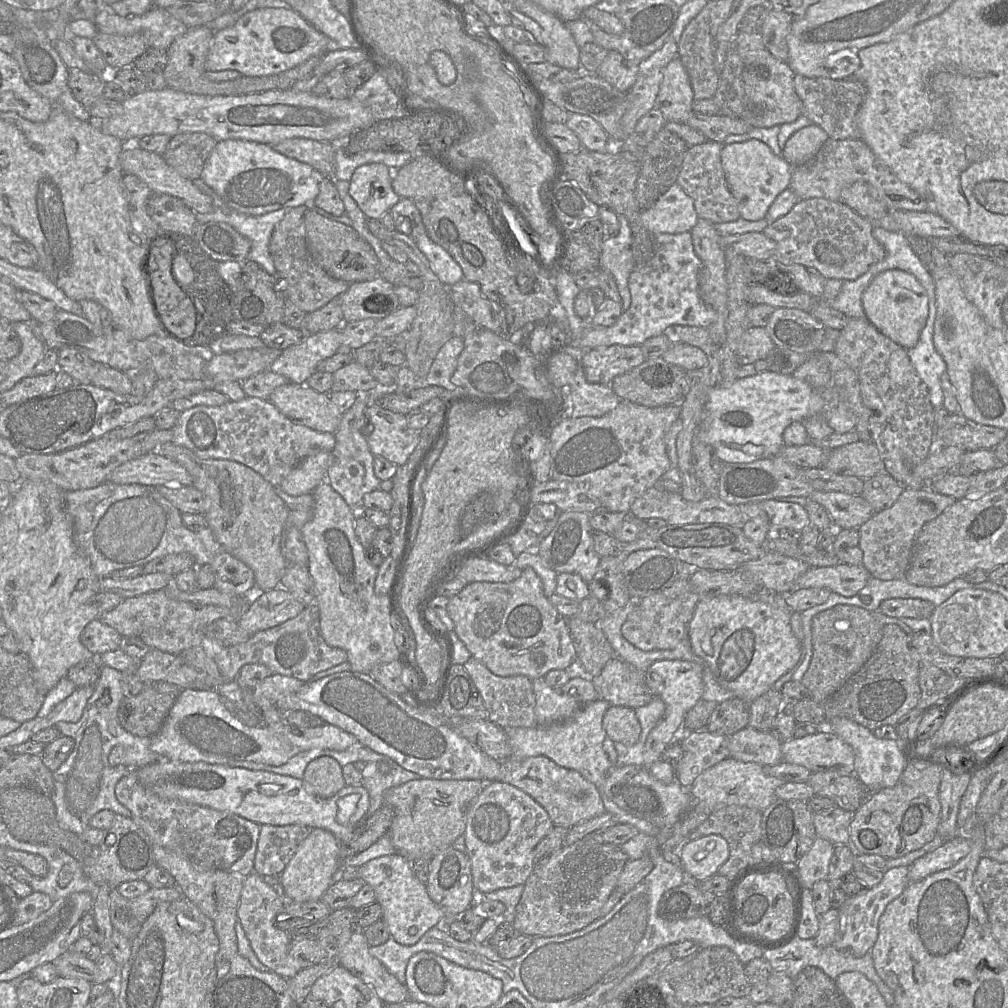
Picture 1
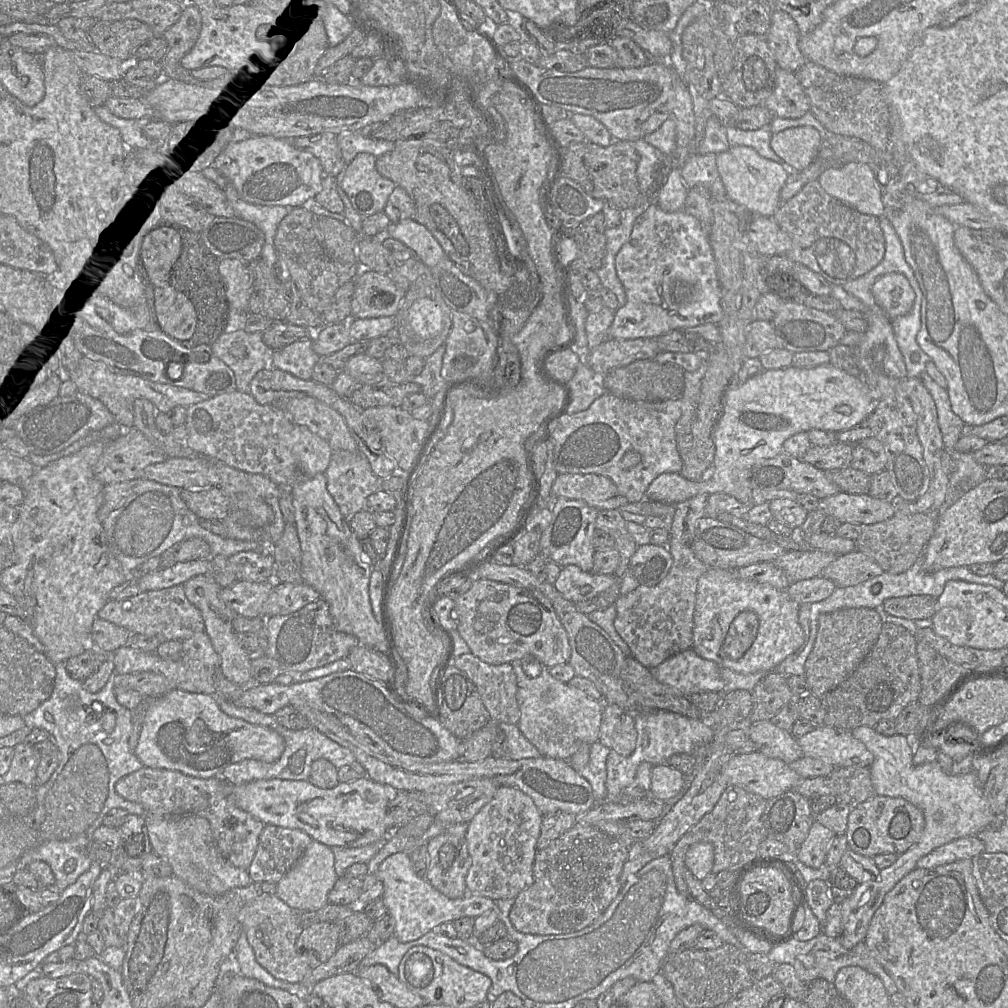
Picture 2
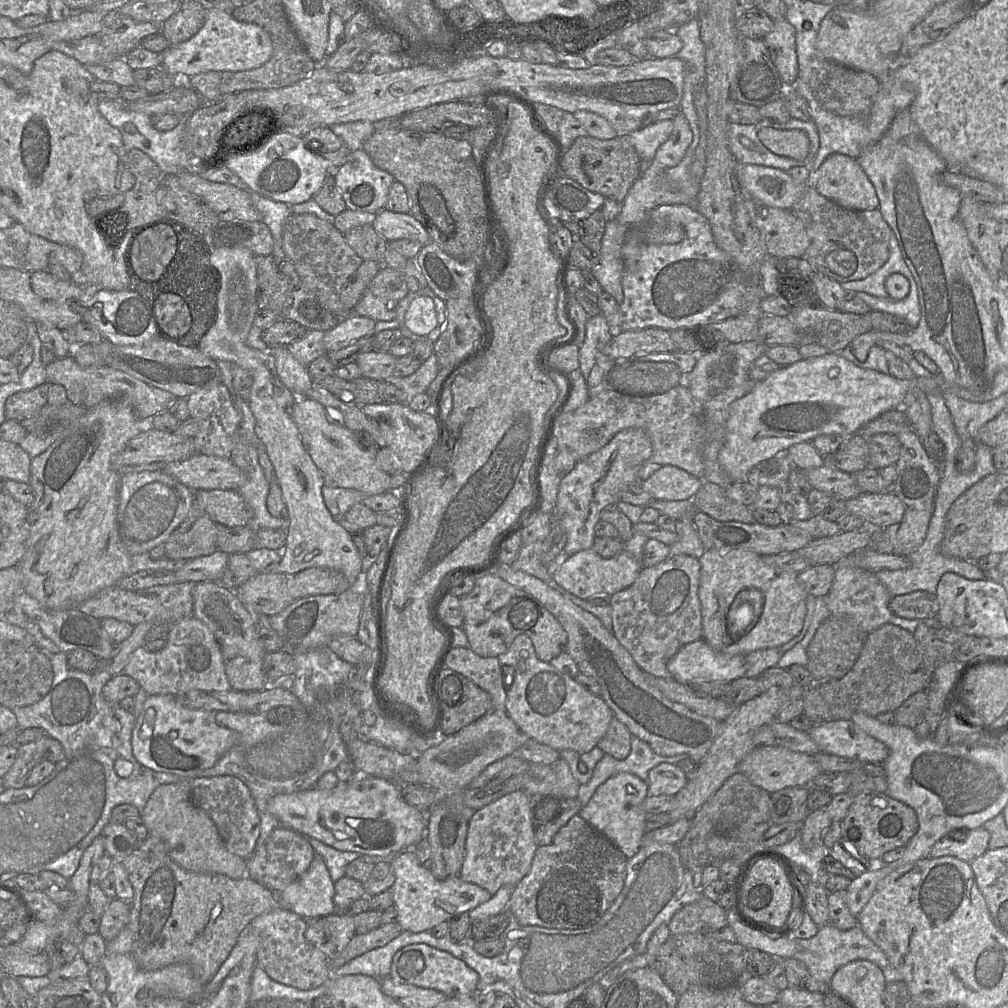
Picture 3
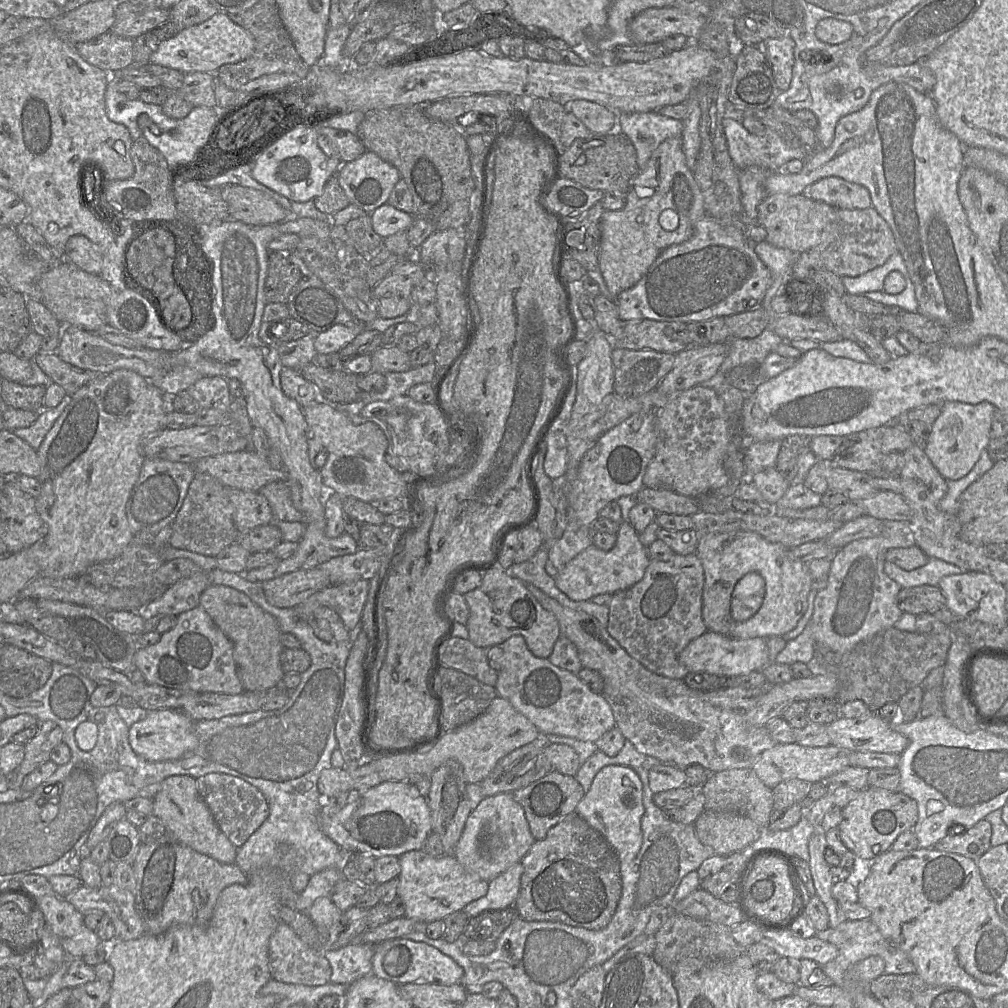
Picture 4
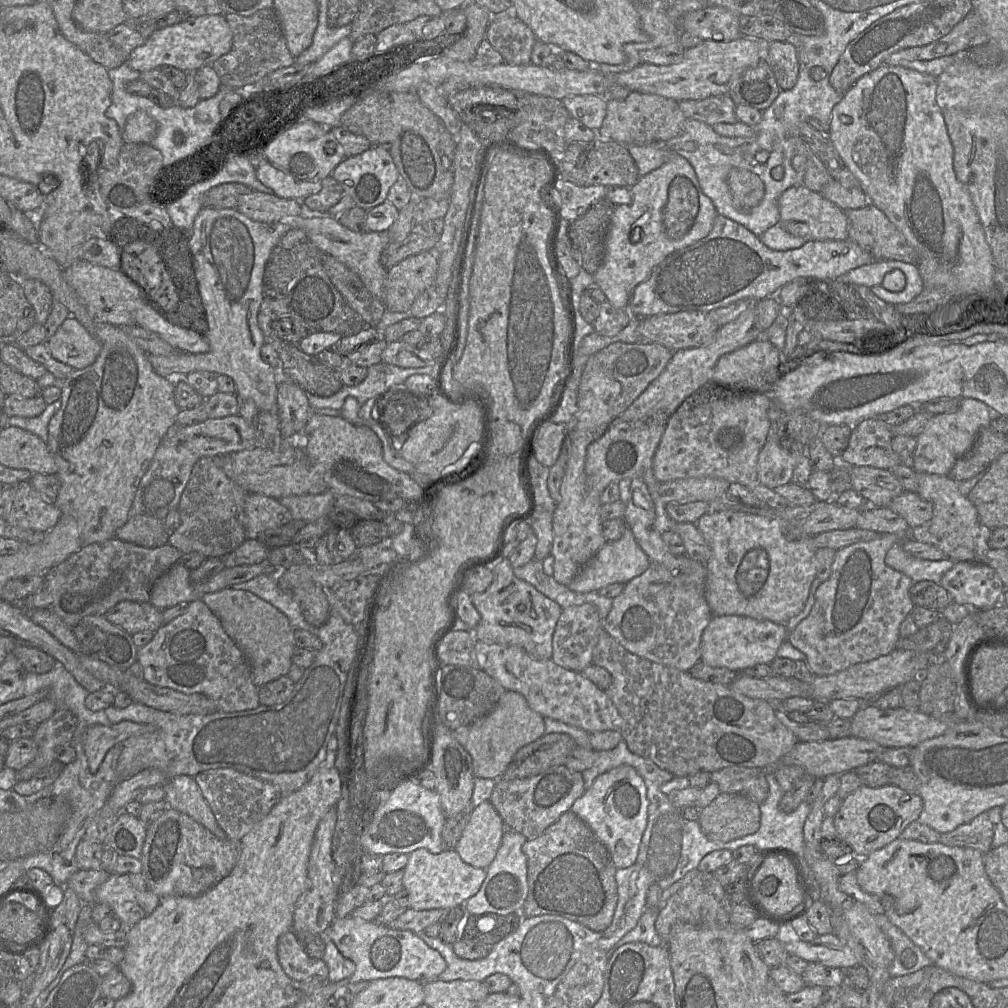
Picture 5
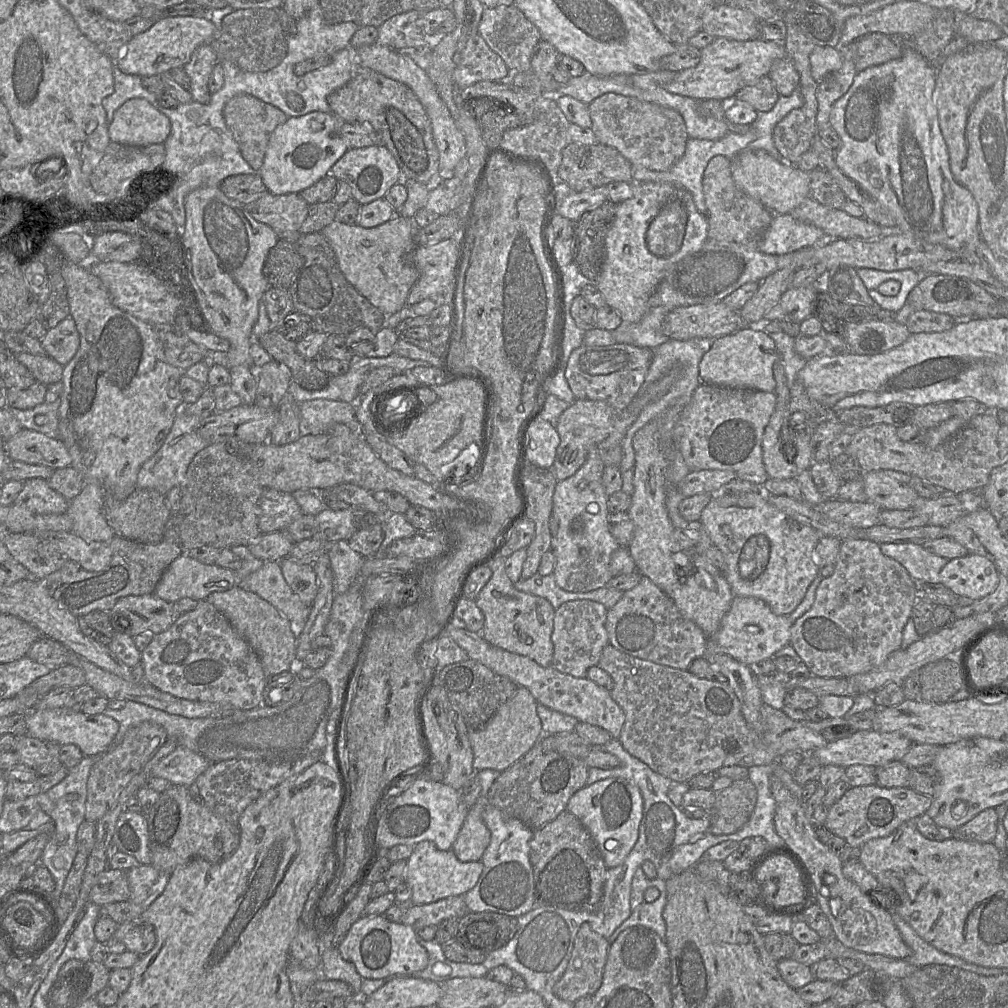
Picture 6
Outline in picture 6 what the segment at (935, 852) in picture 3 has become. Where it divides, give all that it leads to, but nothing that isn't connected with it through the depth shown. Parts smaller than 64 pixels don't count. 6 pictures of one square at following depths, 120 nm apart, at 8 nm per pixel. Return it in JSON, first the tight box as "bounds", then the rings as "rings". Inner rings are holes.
{"bounds":[953,808,997,843],"rings":[[[987,808],[953,831],[953,838],[980,843],[993,843],[997,830],[997,814]]]}

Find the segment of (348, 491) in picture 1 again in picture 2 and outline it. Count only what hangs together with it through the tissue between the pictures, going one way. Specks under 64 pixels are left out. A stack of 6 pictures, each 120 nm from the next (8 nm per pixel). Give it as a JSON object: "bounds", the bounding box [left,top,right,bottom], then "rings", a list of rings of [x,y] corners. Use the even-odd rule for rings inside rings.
{"bounds":[324,450,381,519],"rings":[[[358,450],[332,452],[324,474],[328,492],[347,519],[364,509],[366,498],[380,489],[381,479],[372,472],[368,459]]]}

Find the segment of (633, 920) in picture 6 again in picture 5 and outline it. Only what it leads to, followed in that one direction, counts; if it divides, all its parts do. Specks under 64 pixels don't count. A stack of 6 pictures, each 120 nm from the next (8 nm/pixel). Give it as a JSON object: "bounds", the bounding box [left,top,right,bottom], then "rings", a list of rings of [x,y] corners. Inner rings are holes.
{"bounds":[608,904,664,960],"rings":[[[659,904],[656,907],[645,907],[637,925],[608,950],[608,960],[617,948],[630,942],[644,942],[650,946],[664,944],[655,929],[659,911]]]}

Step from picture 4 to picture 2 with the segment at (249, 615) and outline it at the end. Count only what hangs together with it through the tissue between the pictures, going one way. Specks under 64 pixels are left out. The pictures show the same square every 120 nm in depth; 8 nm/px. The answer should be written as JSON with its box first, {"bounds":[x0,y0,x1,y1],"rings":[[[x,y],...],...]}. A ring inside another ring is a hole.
{"bounds":[183,575,254,689],"rings":[[[197,575],[183,584],[185,596],[197,607],[203,617],[205,632],[209,636],[213,648],[220,657],[220,668],[225,677],[234,684],[249,689],[254,685],[251,675],[251,654],[239,643],[232,627],[237,615],[220,598],[222,587],[210,575]]]}

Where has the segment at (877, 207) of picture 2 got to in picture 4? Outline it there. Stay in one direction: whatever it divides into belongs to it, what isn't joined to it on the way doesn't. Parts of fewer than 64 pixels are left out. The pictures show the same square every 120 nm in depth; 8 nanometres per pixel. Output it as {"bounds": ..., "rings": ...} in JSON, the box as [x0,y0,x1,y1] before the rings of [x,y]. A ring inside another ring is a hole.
{"bounds":[806,176,872,209],"rings":[[[835,176],[815,182],[808,187],[806,195],[814,201],[840,209],[866,209],[872,206],[867,188]]]}

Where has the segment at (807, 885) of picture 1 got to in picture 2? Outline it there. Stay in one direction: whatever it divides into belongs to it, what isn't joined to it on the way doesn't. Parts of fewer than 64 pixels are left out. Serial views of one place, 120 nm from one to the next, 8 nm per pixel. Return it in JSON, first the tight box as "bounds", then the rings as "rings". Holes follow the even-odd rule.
{"bounds":[797,821,835,867],"rings":[[[814,821],[807,838],[797,852],[797,858],[808,867],[821,867],[826,861],[827,852],[835,835],[832,830]]]}

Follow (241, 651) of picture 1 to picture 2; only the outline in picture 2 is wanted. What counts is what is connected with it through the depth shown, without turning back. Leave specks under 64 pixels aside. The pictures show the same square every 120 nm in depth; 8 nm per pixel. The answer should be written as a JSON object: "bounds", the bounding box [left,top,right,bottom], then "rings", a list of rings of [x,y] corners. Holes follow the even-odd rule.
{"bounds":[264,598,359,676],"rings":[[[322,598],[291,614],[265,619],[268,646],[264,654],[276,660],[286,673],[294,676],[345,658],[350,650],[359,644],[354,635],[336,629],[329,606]]]}

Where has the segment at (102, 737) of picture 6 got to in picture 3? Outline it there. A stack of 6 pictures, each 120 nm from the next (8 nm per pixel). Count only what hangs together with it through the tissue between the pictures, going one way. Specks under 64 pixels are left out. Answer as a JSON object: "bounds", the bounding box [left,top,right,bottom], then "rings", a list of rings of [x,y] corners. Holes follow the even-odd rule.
{"bounds":[131,695,238,778],"rings":[[[148,695],[132,731],[131,745],[135,759],[154,771],[199,778],[202,771],[214,766],[238,742],[237,732],[216,723],[216,712],[189,708],[177,698],[177,695]]]}

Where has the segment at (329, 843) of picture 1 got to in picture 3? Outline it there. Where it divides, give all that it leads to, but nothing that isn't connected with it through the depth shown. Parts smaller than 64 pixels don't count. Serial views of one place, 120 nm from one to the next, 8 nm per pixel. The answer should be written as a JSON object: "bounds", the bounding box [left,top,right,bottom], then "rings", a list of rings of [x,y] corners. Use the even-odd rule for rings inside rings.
{"bounds":[280,855,335,919],"rings":[[[315,855],[307,871],[280,893],[280,901],[305,919],[331,915],[335,912],[334,882],[320,856]]]}

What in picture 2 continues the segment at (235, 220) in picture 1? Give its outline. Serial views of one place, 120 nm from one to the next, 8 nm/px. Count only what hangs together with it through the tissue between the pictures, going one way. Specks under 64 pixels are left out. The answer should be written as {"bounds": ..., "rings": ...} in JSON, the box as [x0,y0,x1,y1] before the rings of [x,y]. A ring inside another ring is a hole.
{"bounds":[204,168,295,266],"rings":[[[210,168],[204,172],[206,177],[220,187],[231,205],[234,216],[256,225],[265,236],[261,257],[268,265],[274,266],[278,255],[274,246],[274,239],[278,225],[282,219],[295,207],[293,206],[264,206],[243,201],[232,183],[218,171]]]}

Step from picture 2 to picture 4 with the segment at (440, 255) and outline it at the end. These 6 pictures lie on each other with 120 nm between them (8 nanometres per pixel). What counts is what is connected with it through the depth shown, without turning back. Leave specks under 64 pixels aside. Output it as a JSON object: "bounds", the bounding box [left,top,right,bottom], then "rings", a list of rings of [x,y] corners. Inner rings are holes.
{"bounds":[369,203,414,238],"rings":[[[388,203],[379,206],[369,215],[374,232],[382,238],[399,231],[407,231],[414,220],[413,215],[398,210]]]}

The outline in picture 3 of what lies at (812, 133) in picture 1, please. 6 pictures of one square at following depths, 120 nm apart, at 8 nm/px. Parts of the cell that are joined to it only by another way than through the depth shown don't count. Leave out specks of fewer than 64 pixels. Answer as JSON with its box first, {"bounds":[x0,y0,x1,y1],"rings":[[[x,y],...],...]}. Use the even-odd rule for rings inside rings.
{"bounds":[758,126,809,161],"rings":[[[759,126],[758,138],[776,155],[804,161],[809,154],[809,139],[802,130],[779,130]]]}

